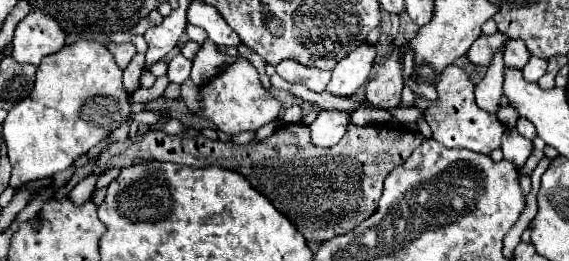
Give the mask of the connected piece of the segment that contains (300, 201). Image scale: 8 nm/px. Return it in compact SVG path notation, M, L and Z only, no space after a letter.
M304 124L280 126L262 144L230 144L198 136L170 136L164 132L146 132L140 142L122 140L104 148L90 174L104 174L110 168L128 168L134 160L176 162L182 166L204 168L218 164L240 172L246 180L264 194L298 232L314 244L322 244L334 236L348 234L362 220L370 218L382 194L382 182L392 168L400 166L416 146L424 140L422 134L410 132L404 126L354 126L348 124L342 140L332 148L310 146L310 130Z

